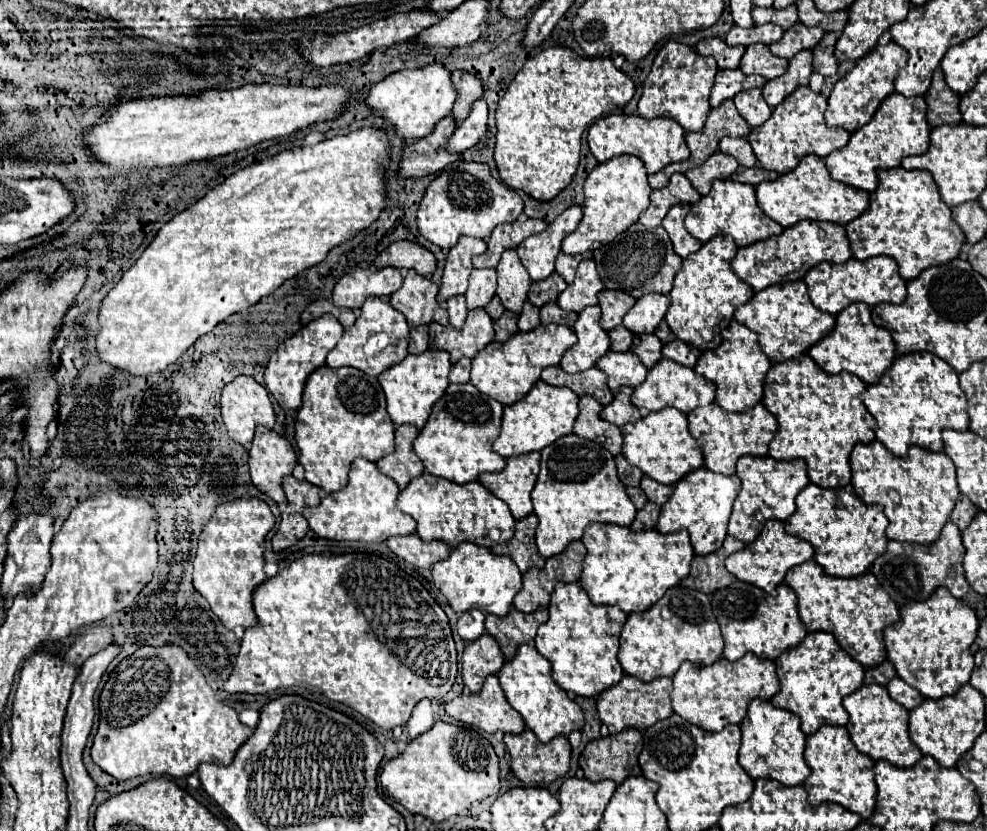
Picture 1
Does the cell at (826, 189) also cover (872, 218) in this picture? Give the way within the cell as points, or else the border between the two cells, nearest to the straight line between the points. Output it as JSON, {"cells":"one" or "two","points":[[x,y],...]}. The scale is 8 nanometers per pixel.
{"cells":"two","points":[[845,226],[847,226],[847,223],[850,223],[853,219],[860,217],[868,209],[870,194]]}

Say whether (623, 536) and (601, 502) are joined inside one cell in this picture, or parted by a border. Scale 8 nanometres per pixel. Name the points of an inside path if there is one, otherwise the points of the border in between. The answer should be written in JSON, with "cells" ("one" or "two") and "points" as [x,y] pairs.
{"cells":"two","points":[[581,540],[585,527],[588,527],[591,523],[594,522],[599,522],[602,524],[612,523],[615,525],[630,527]]}

